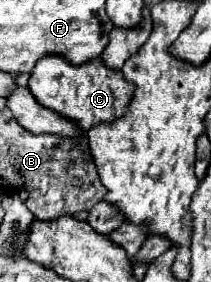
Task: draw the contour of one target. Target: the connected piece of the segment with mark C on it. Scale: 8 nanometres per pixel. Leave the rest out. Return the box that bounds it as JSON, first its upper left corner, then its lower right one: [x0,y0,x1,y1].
[28,55,134,131]

